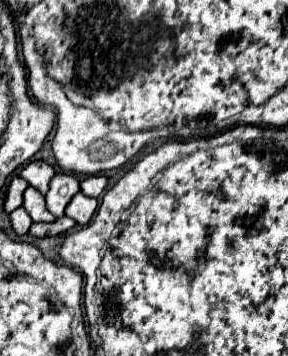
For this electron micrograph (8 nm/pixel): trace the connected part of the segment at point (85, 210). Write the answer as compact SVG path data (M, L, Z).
M78 193L76 199L72 199L72 203L66 207L66 215L72 217L78 225L86 225L96 213L96 207L98 207L96 199L86 197L84 193Z

